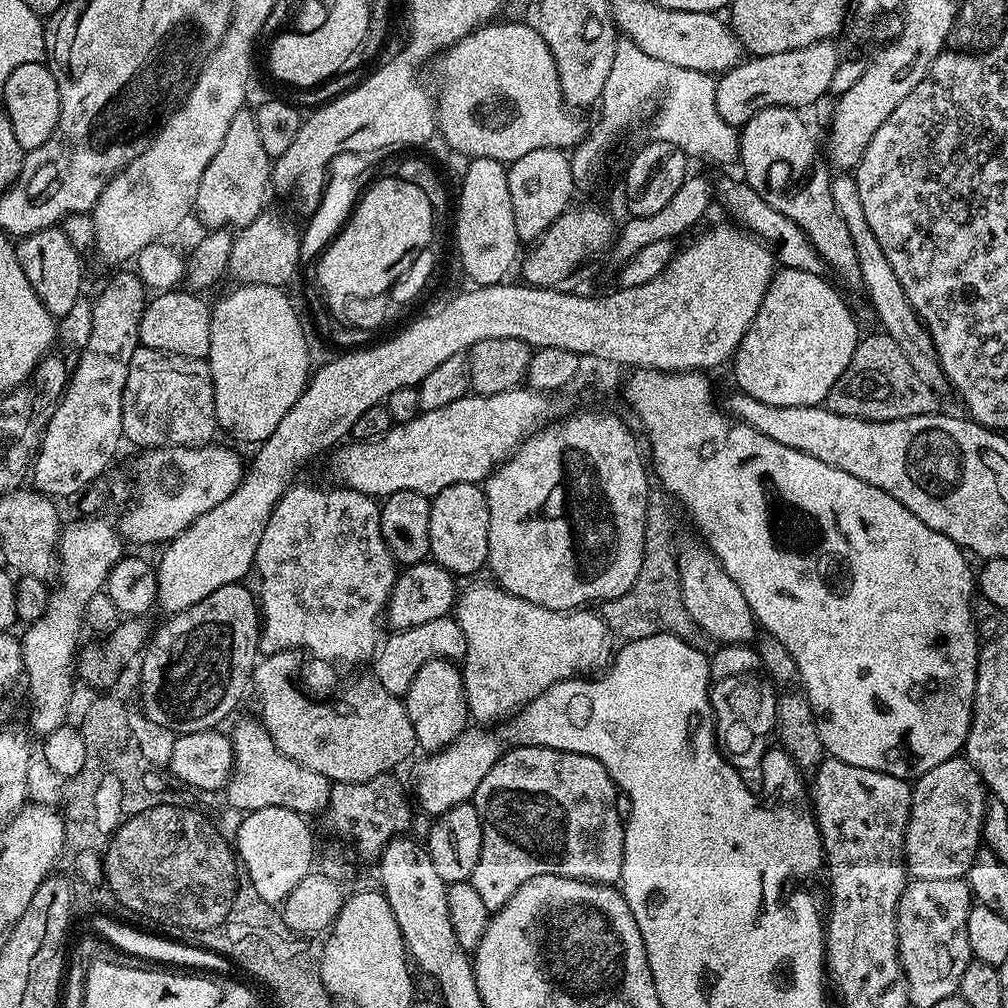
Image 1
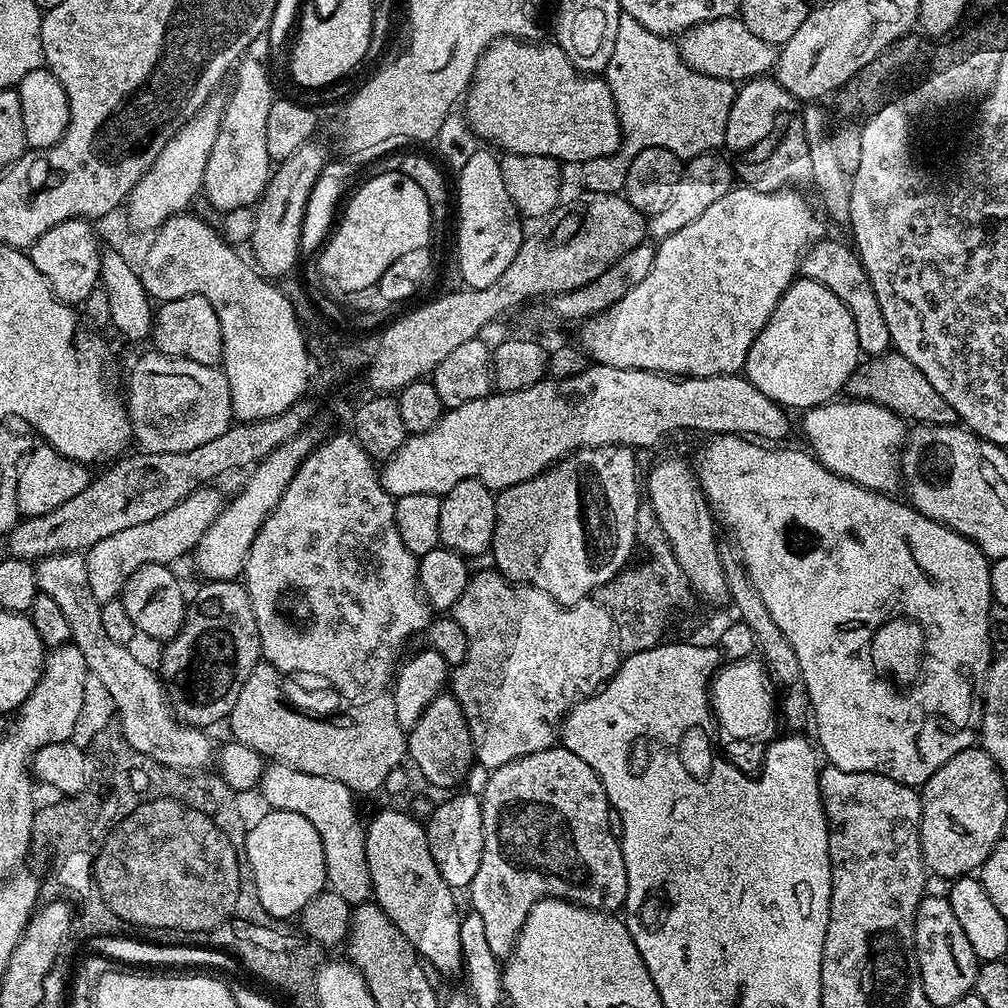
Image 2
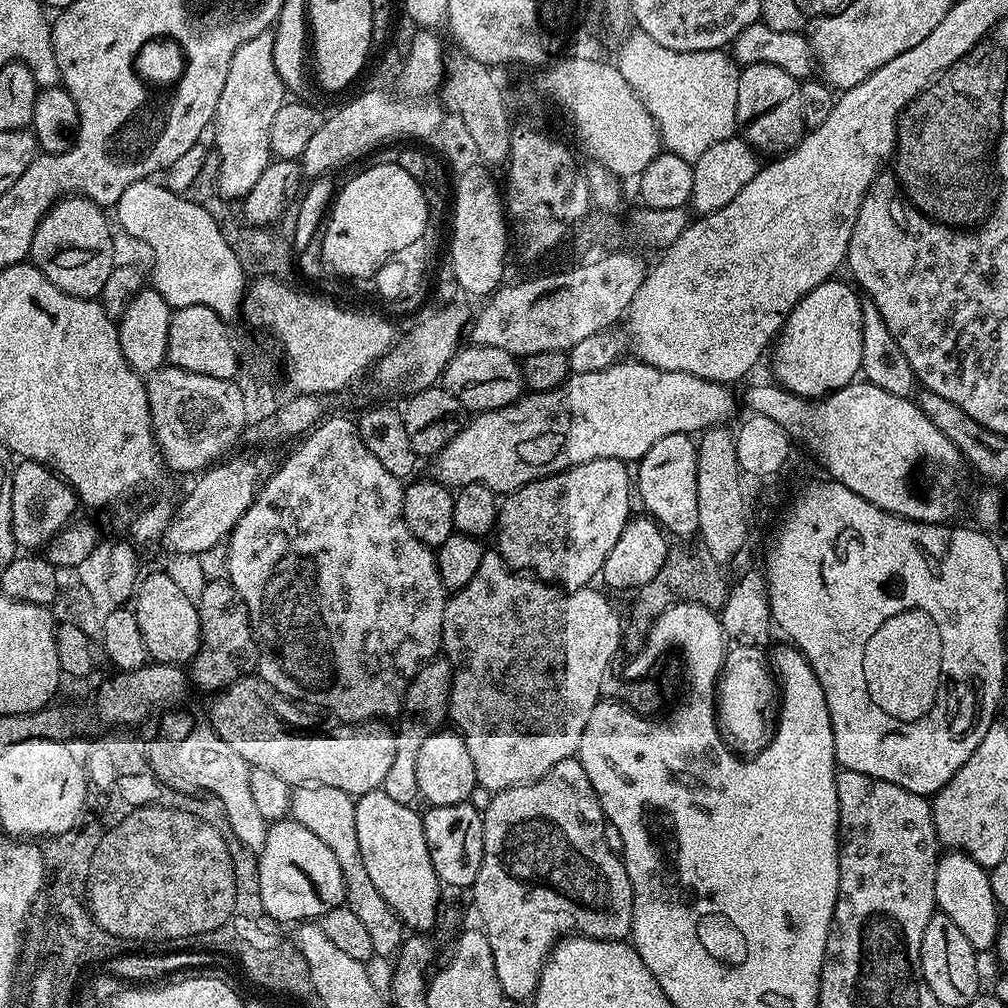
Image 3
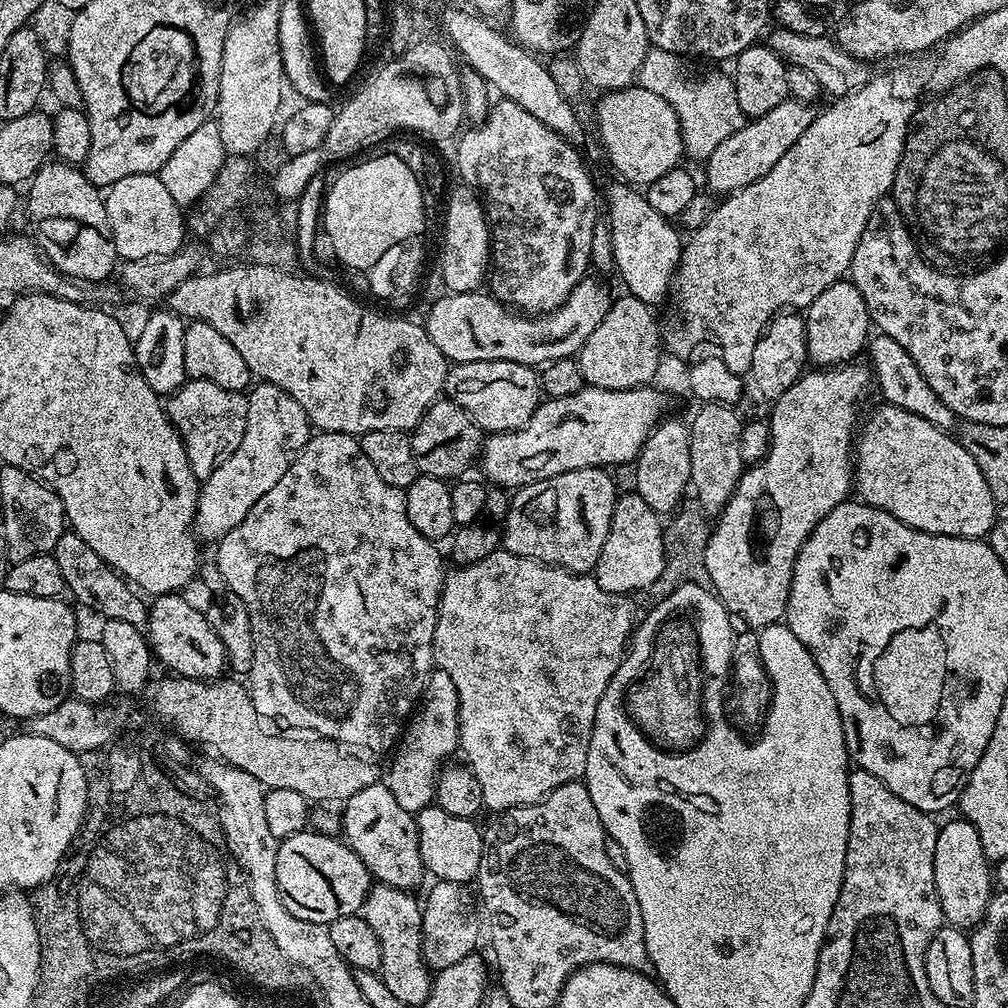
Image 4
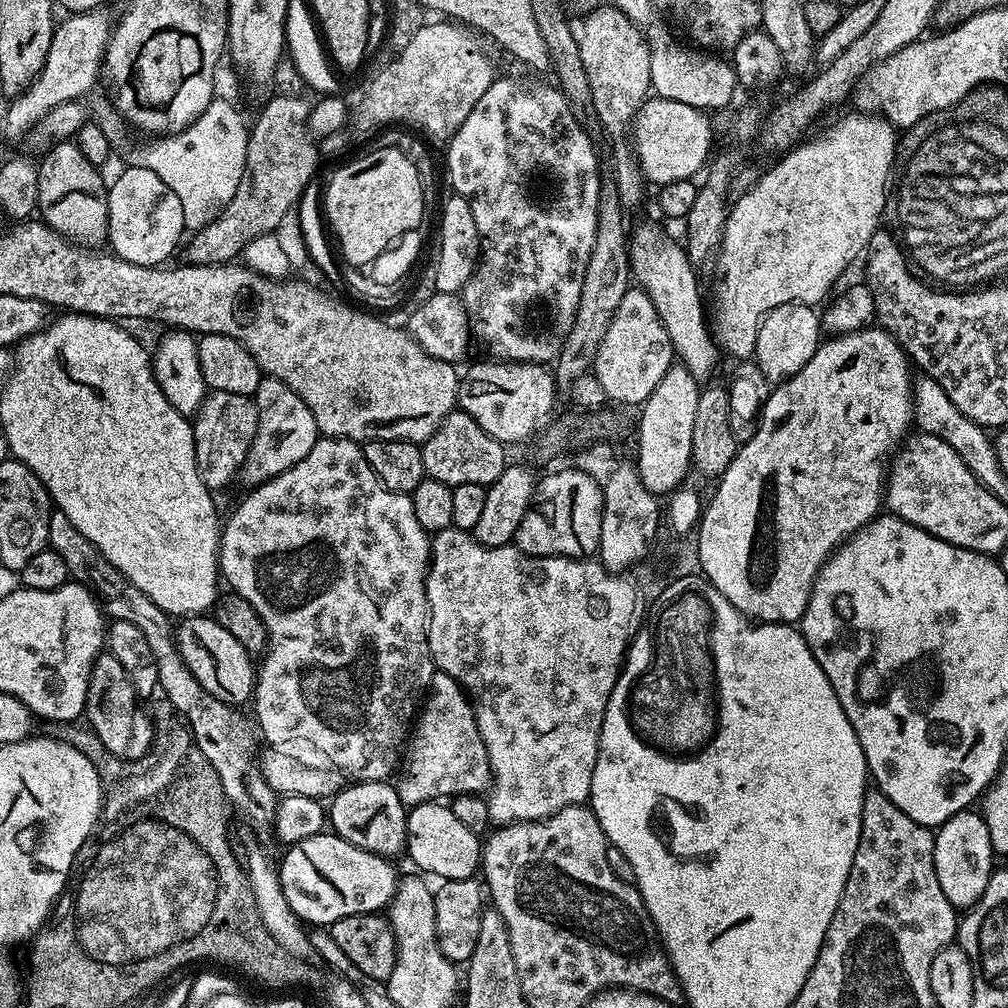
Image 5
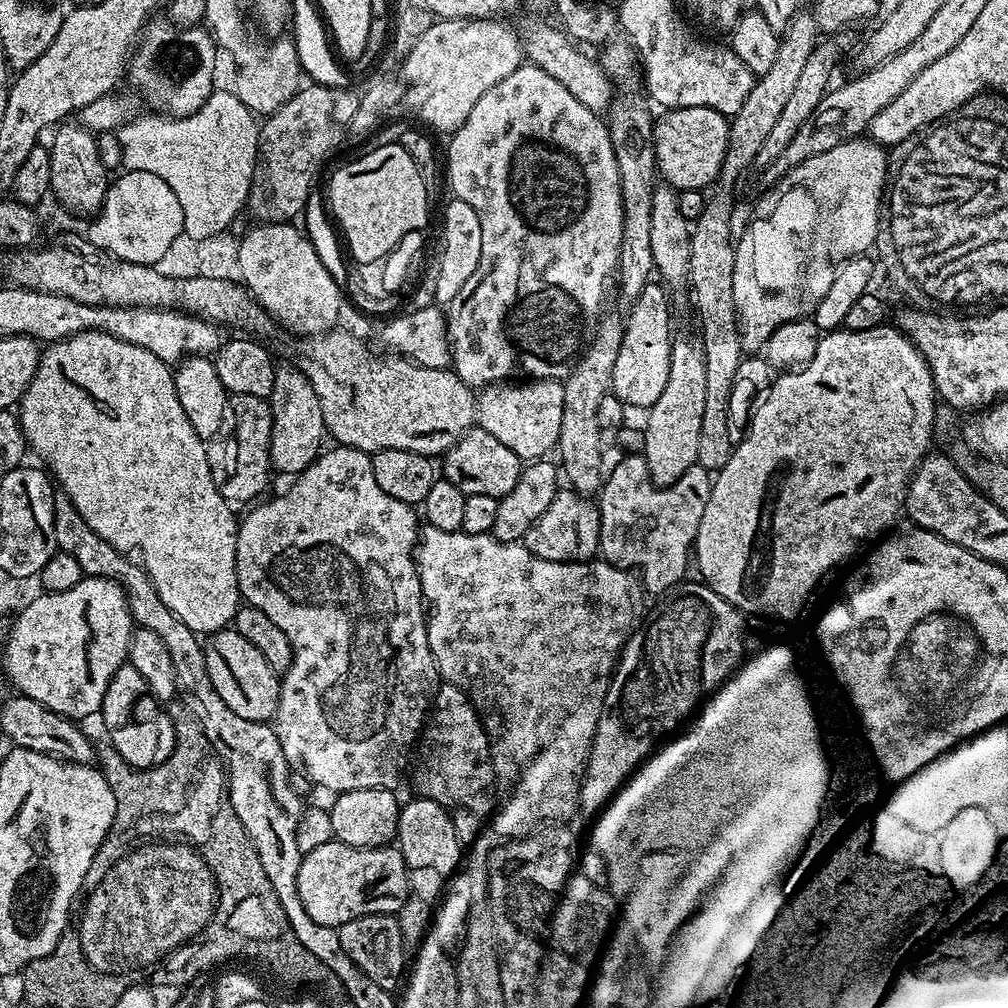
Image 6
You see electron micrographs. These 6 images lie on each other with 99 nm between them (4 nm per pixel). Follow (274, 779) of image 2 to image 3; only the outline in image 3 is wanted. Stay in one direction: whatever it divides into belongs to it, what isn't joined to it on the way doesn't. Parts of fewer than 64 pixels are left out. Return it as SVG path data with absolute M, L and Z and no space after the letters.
M314 783L293 787L291 819L306 826L306 830L312 831L317 838L322 838L322 842L326 842L326 846L330 846L338 861L338 868L342 870L346 907L354 910L355 916L369 932L370 939L374 941L376 956L392 958L399 953L400 945L406 939L406 929L398 914L386 902L386 898L378 894L378 889L374 887L374 882L362 862L362 850L358 850L358 825L354 823L355 813L356 800L346 794L346 790L334 790L334 786Z

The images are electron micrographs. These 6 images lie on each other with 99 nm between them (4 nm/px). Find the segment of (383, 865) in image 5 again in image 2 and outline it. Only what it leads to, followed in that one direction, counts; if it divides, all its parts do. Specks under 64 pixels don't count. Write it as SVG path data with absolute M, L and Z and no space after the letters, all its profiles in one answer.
M265 811L265 816L247 829L242 843L242 856L246 861L247 871L252 873L252 880L256 883L258 900L273 921L280 922L287 916L299 917L306 905L322 891L325 891L328 879L326 878L326 862L322 854L322 838L318 838L318 830L302 818L302 814L293 812Z

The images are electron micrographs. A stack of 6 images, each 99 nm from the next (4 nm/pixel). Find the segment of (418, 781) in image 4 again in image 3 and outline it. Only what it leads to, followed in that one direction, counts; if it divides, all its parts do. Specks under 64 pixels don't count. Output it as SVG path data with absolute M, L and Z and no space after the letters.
M433 658L427 664L423 664L418 670L418 674L410 682L410 686L404 691L404 706L402 715L398 723L400 728L395 729L396 733L396 753L394 763L386 774L382 791L390 794L394 802L402 802L406 805L413 803L417 799L416 791L416 755L422 746L424 739L431 732L443 729L448 715L448 699L452 689L452 667L447 658Z

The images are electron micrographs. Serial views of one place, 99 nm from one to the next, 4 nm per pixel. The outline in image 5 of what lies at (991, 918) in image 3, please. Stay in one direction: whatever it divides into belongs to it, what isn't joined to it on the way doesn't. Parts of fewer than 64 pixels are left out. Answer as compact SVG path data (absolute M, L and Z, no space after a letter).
M972 811L954 814L934 832L934 870L938 874L938 886L942 886L942 894L946 894L957 910L970 910L978 903L994 871L990 830L986 830L983 815Z

